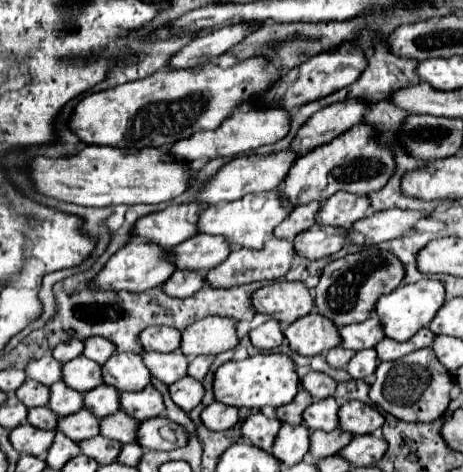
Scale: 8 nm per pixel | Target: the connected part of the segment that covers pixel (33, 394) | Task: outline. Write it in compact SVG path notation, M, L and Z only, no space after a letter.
M24 381L16 389L16 397L26 405L26 407L40 407L48 405L48 387L40 385L38 381Z

